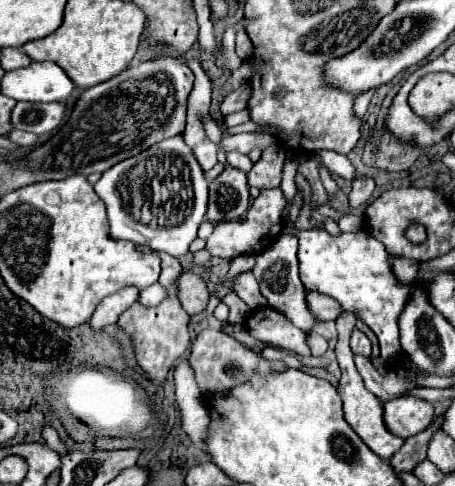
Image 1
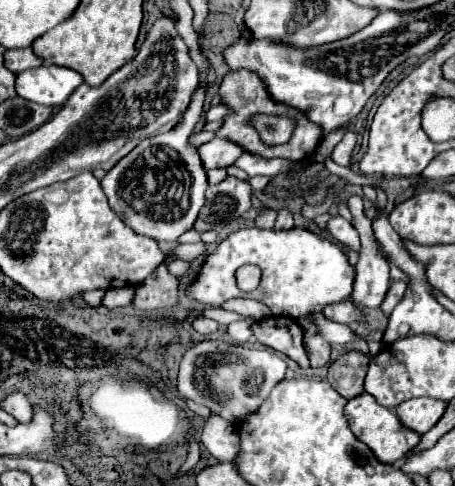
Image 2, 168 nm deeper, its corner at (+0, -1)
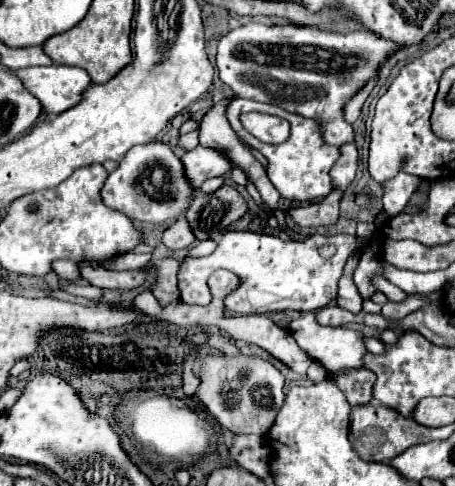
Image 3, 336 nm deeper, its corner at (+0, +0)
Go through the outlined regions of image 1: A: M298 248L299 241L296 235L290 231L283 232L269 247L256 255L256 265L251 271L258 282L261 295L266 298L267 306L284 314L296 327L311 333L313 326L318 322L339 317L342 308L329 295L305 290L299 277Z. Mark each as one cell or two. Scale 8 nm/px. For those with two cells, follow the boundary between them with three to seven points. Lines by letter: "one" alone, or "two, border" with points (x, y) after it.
A: two, border (305, 290), (305, 305), (319, 321)

